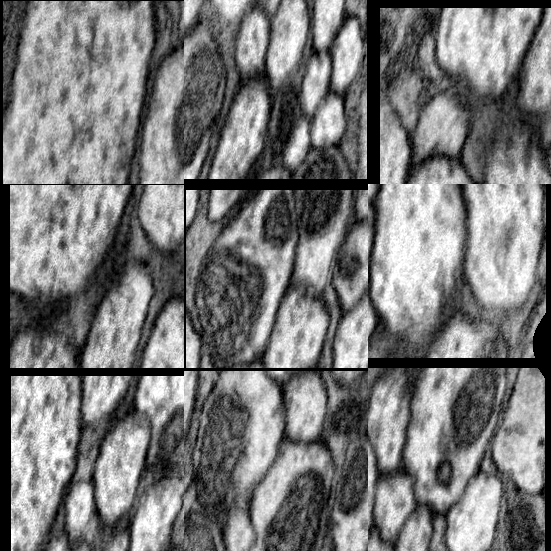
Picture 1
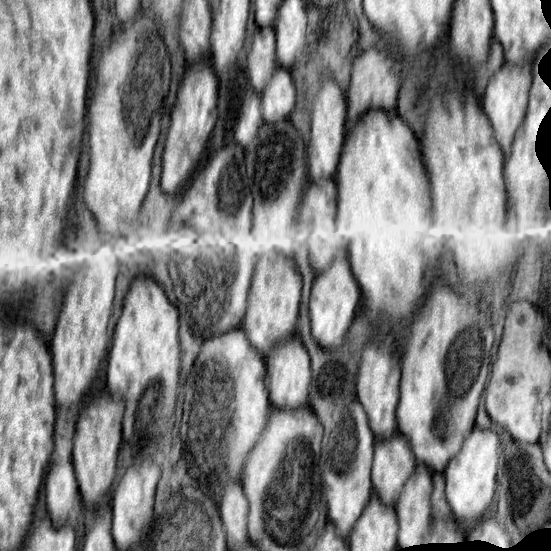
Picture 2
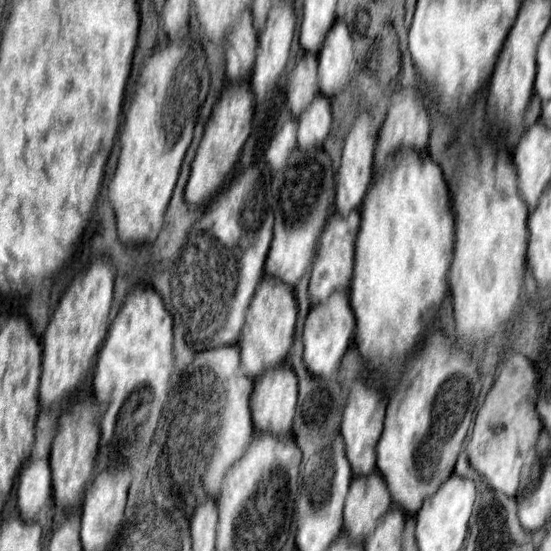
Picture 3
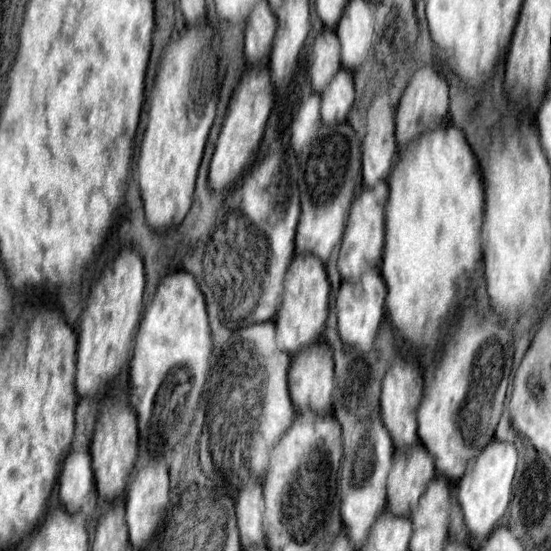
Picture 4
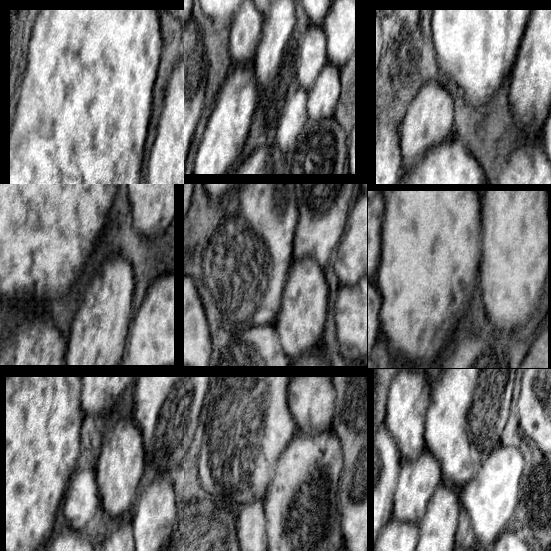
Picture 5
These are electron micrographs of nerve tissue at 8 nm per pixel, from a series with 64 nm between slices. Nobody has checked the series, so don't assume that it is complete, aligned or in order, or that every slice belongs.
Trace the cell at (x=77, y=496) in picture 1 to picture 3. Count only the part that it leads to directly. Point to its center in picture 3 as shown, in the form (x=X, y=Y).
(x=34, y=487)

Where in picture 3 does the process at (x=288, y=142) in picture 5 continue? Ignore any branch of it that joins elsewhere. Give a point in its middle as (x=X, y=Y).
(x=285, y=142)

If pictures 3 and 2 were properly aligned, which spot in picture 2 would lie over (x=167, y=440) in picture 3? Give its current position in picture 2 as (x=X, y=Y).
(x=188, y=431)

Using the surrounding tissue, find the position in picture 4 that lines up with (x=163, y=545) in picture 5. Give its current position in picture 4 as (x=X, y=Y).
(x=157, y=530)

